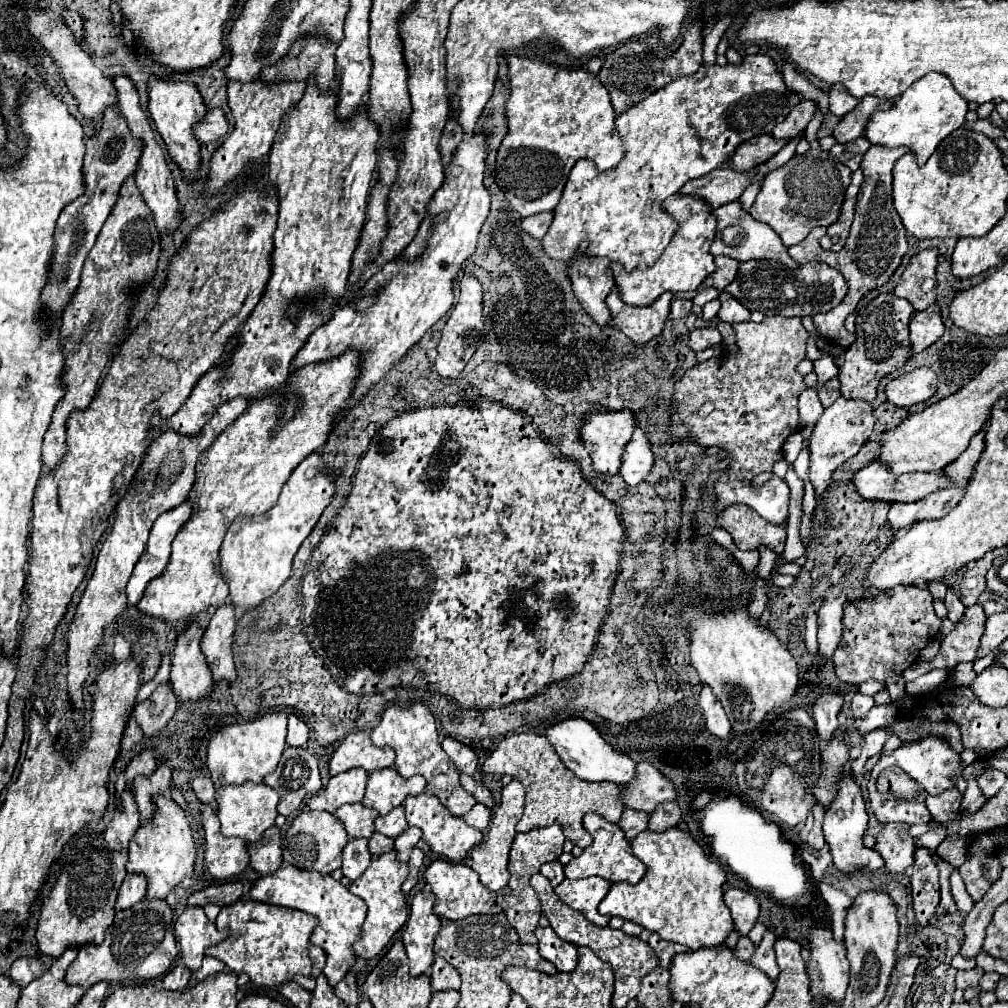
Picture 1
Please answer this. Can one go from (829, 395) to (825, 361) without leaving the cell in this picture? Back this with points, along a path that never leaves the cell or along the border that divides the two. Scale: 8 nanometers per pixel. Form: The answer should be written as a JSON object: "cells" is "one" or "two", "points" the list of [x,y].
{"cells":"two","points":[[819,387],[822,387],[824,384],[826,384],[828,380],[838,377]]}

